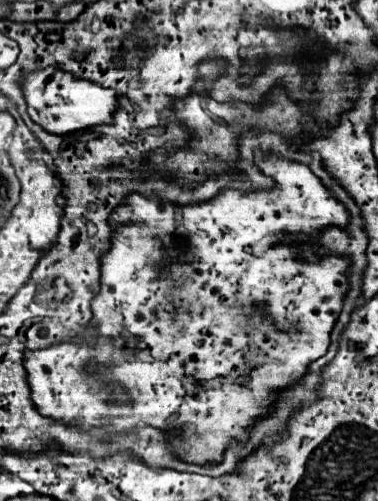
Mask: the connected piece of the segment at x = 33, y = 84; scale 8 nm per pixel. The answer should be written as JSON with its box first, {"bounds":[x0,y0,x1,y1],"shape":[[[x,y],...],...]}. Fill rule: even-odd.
{"bounds":[23,66,117,134],"shape":[[[51,66],[27,74],[23,92],[29,104],[29,116],[53,134],[69,134],[97,124],[109,124],[111,114],[117,108],[117,94],[113,90],[101,88],[83,78],[73,78],[69,72],[61,72]]]}

